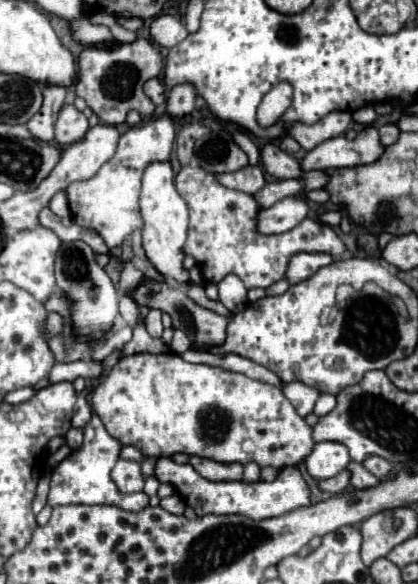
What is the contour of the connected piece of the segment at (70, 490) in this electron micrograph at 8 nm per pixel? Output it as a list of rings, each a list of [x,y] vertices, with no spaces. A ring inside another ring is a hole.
[[[98,415],[90,419],[90,423],[84,427],[84,443],[82,449],[68,455],[52,473],[50,481],[50,493],[48,493],[48,505],[120,505],[120,509],[126,511],[140,511],[148,505],[146,493],[130,493],[122,495],[118,493],[116,485],[110,479],[110,471],[120,459],[120,441],[110,437],[100,421]]]

